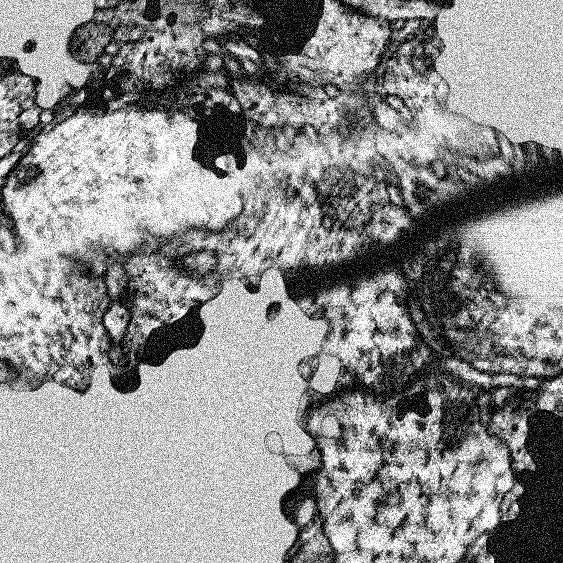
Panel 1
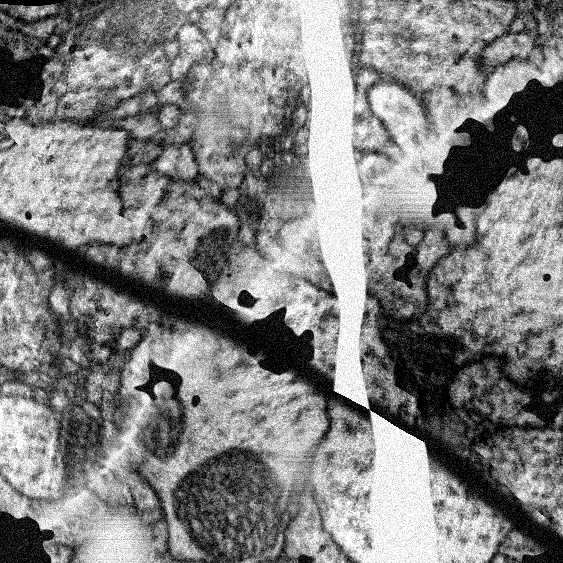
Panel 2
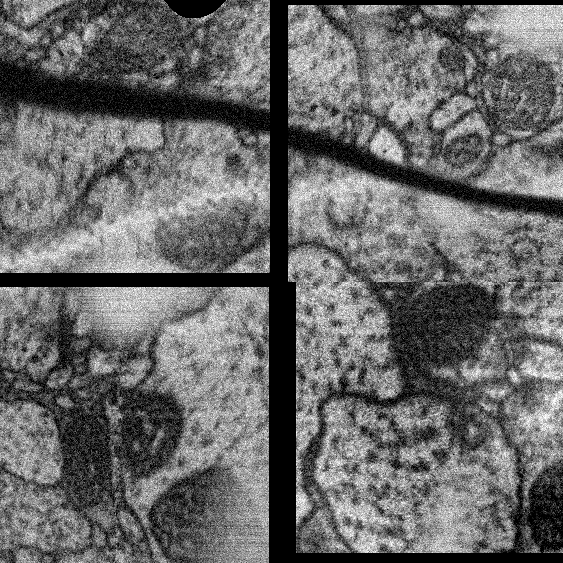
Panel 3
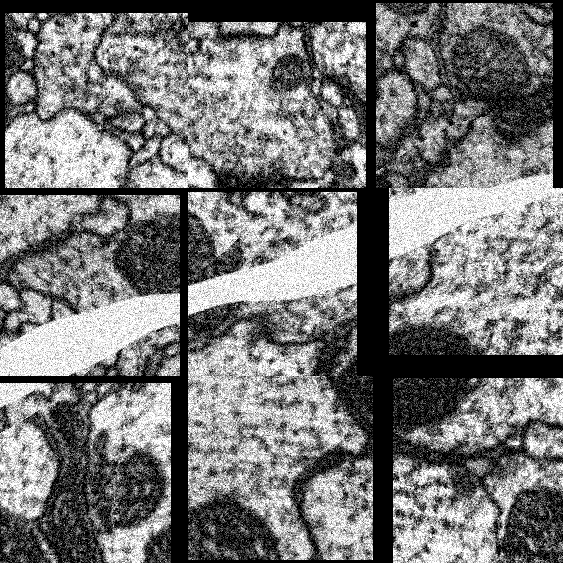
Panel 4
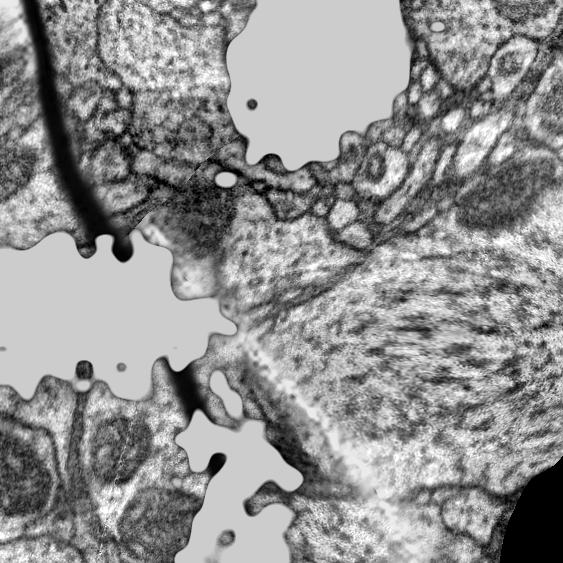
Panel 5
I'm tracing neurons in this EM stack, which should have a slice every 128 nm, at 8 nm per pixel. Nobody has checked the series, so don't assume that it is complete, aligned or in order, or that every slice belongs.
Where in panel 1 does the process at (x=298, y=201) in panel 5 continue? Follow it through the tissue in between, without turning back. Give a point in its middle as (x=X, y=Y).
(x=349, y=180)

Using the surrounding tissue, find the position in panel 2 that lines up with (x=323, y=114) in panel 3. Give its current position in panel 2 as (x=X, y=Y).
(x=282, y=88)

